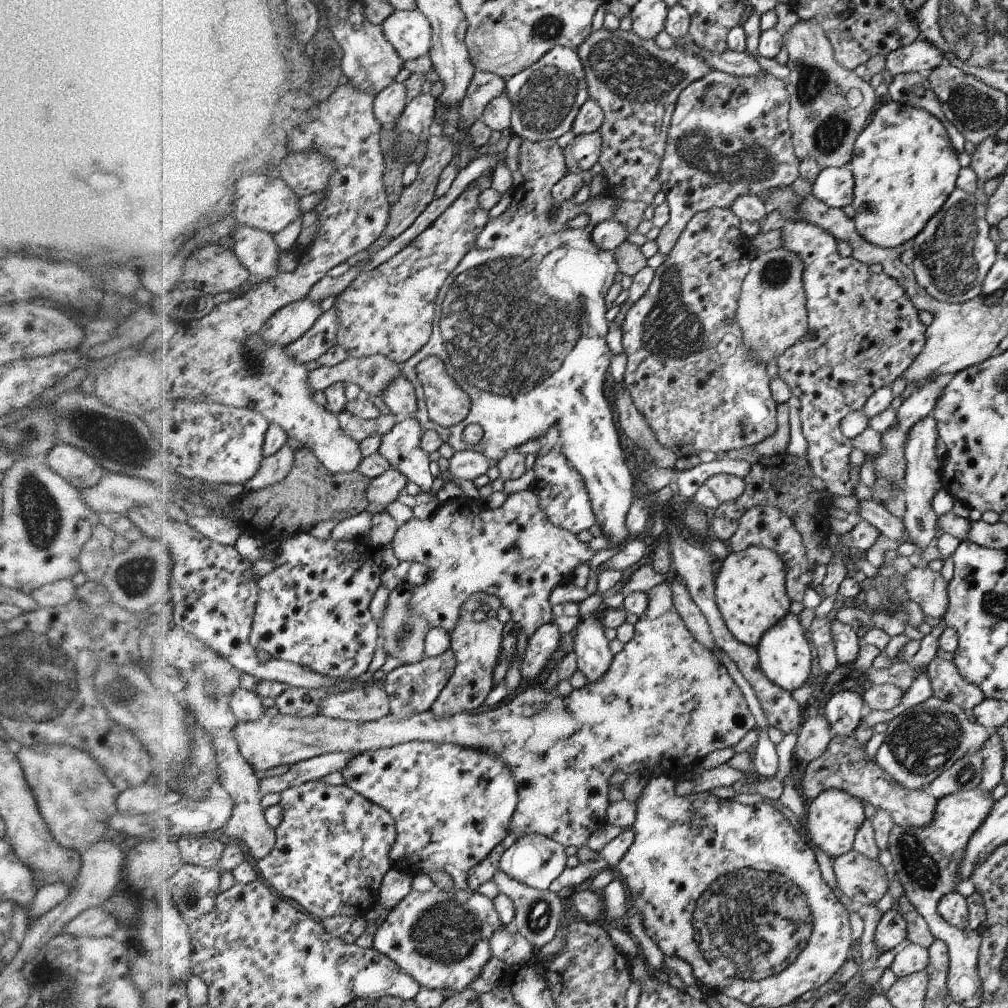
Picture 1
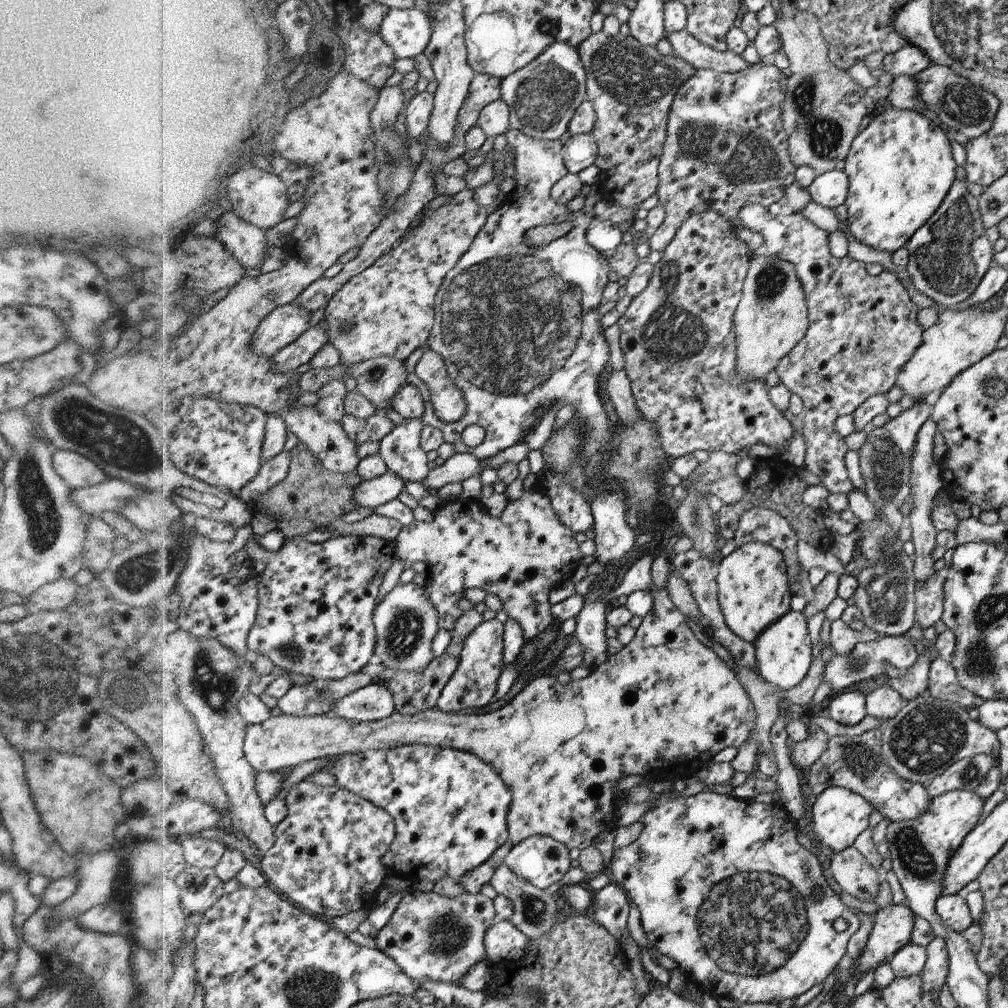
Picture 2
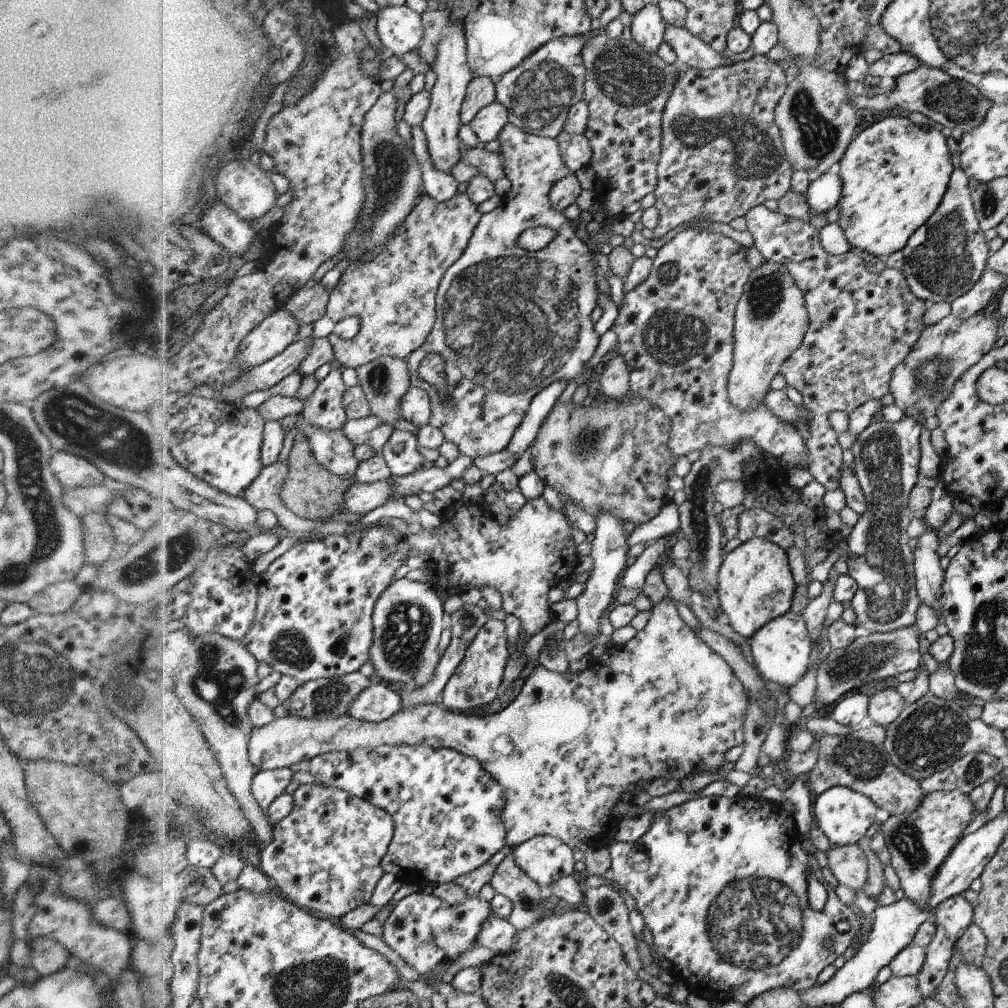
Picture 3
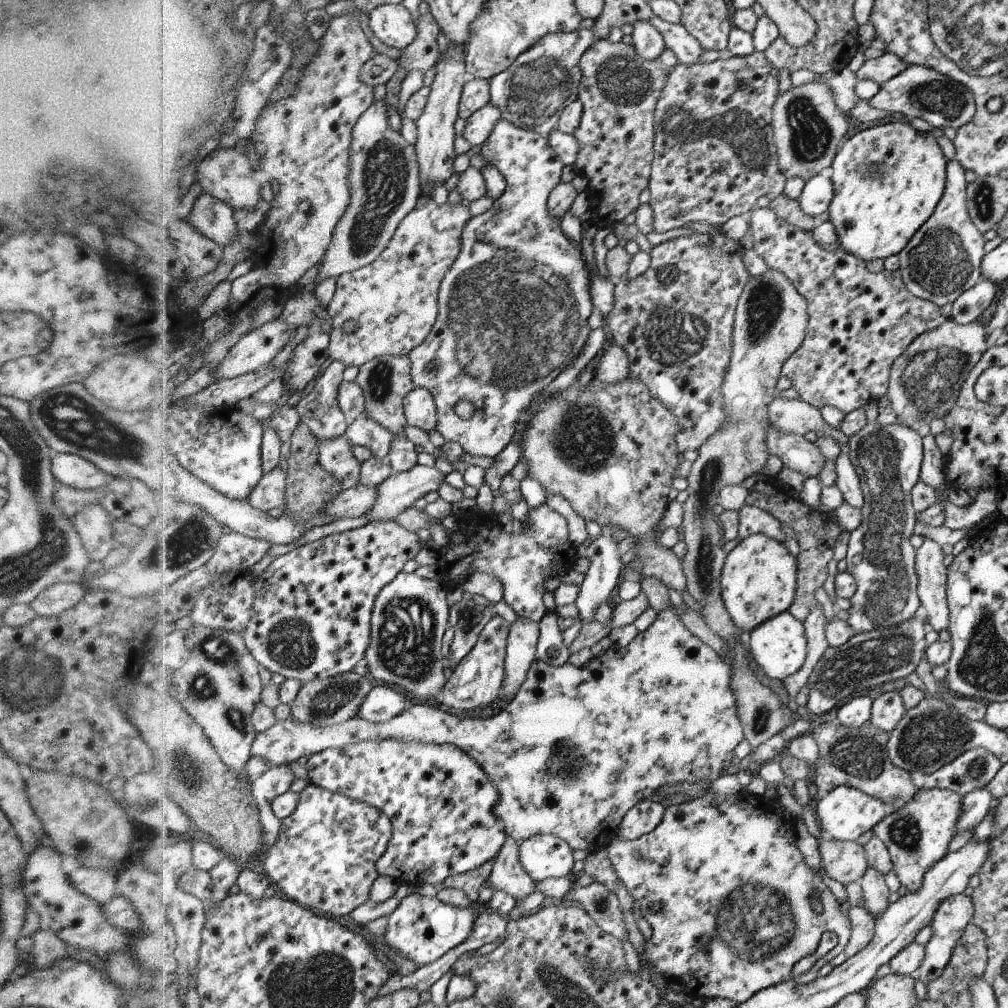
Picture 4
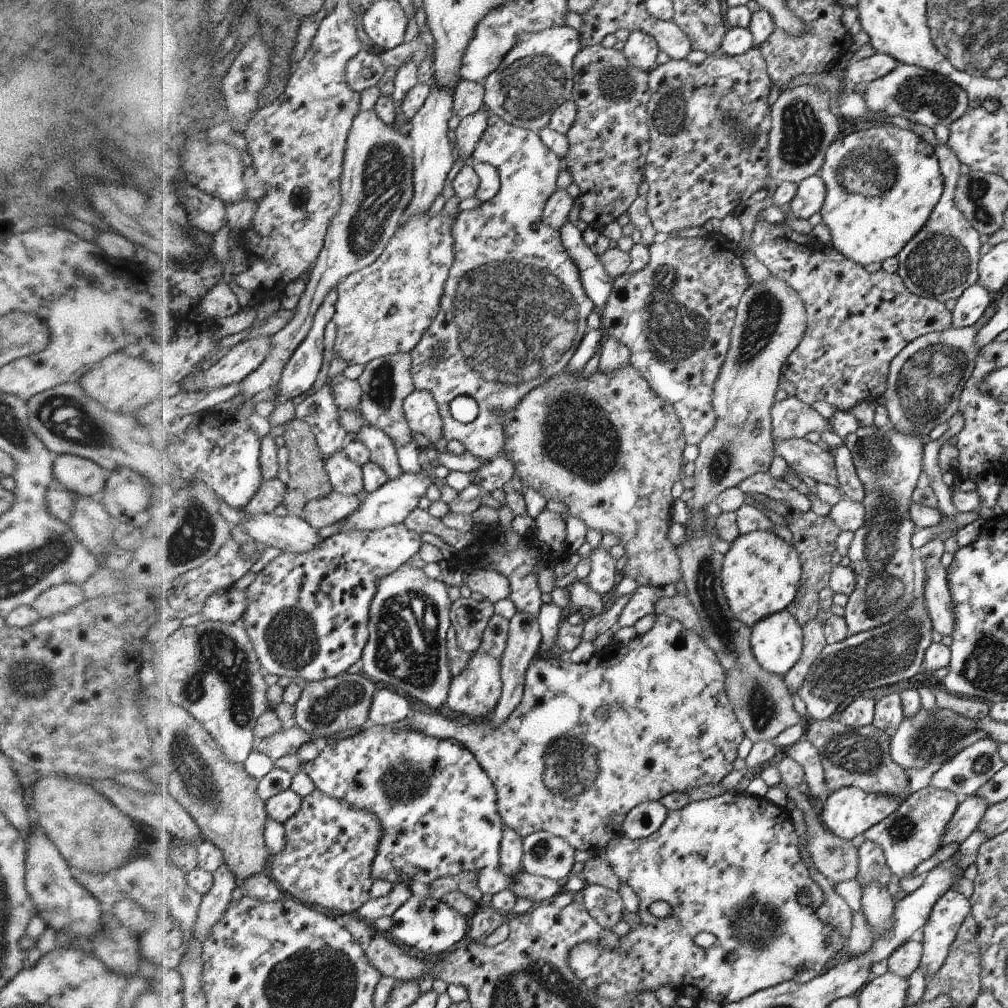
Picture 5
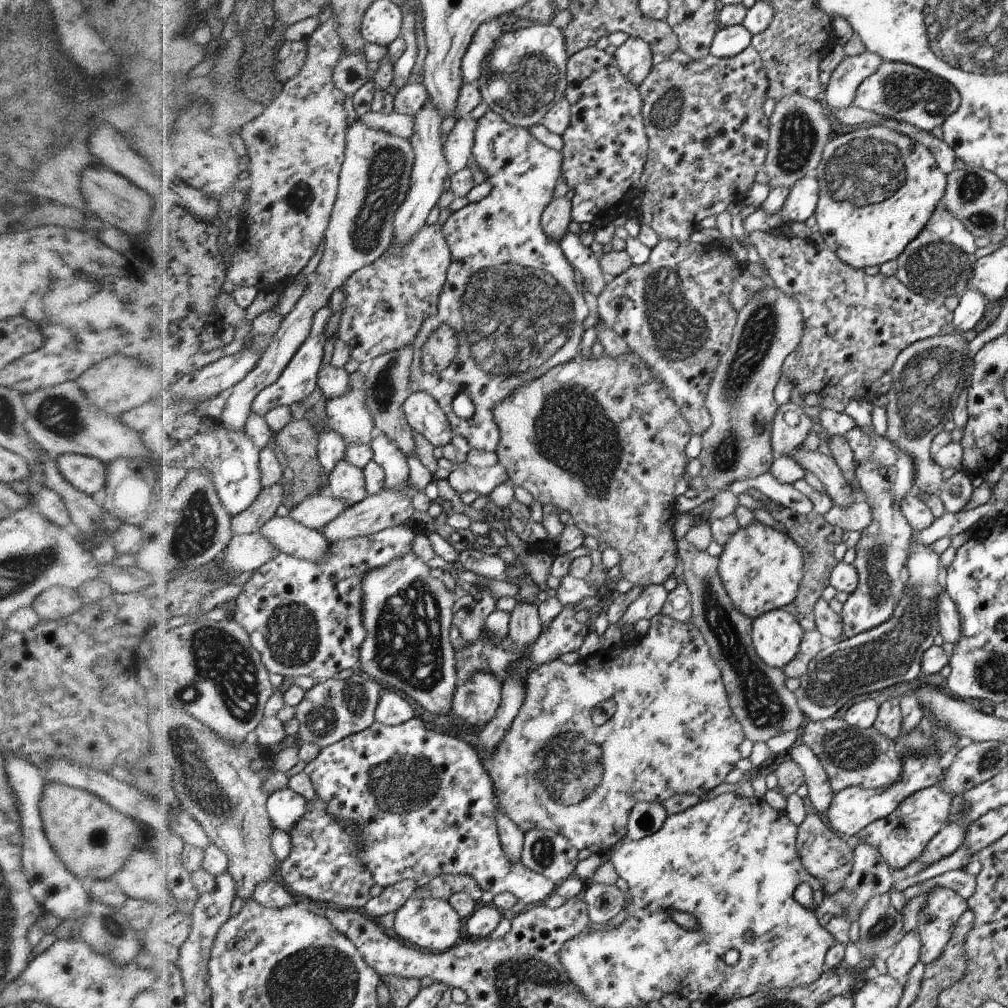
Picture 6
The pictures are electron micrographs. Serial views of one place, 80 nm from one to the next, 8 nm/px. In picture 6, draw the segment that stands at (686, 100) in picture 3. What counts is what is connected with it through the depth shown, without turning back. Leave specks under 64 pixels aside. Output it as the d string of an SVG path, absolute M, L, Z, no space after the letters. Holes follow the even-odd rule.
M752 45L730 58L709 54L689 63L666 58L650 69L640 86L646 134L650 132L649 160L645 166L648 180L640 204L641 224L653 228L661 239L690 241L696 230L694 226L698 226L702 218L724 212L730 202L743 202L756 170L765 164L764 158L768 158L769 119L762 112L766 90L769 88L764 59Z

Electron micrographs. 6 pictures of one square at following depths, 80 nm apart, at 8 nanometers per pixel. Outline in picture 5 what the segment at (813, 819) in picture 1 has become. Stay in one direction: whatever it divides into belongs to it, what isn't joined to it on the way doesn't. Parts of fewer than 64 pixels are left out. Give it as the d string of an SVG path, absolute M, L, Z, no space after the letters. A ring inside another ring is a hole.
M858 787L841 788L830 793L830 796L823 802L822 820L830 832L842 839L851 841L852 838L869 830L877 825L887 816L893 814L901 806L903 796L891 797L885 794L867 793Z

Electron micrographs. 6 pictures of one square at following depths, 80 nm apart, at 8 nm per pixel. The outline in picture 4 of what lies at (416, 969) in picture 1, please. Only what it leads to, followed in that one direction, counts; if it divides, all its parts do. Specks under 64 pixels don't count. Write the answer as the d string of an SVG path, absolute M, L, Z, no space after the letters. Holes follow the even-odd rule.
M411 893L406 896L400 908L390 916L389 931L384 942L406 959L413 960L418 967L430 964L458 946L472 932L475 926L474 910L463 909L431 898Z

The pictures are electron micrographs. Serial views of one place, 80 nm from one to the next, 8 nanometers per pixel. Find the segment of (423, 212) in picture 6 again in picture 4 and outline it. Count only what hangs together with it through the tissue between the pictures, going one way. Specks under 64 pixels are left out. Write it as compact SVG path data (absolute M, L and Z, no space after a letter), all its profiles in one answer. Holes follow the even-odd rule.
M450 44L447 52L436 66L436 75L430 86L428 102L420 118L415 120L417 138L414 145L420 164L421 196L428 197L435 182L445 183L453 175L454 160L457 157L454 151L454 122L459 117L461 94L470 78L465 68L465 50Z

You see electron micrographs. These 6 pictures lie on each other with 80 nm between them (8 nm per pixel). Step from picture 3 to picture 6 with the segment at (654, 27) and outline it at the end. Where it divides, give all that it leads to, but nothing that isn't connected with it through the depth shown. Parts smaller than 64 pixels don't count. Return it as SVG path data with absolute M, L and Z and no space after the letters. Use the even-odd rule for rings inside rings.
M630 37L617 48L614 55L622 74L640 87L653 67L652 54L650 45L645 40Z

